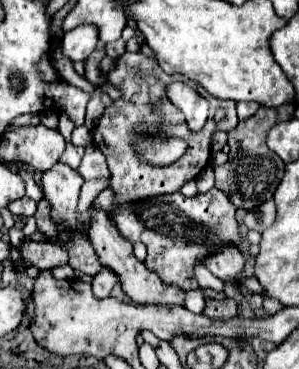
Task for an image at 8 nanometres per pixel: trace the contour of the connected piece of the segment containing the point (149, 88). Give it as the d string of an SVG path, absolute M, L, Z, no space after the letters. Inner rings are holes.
M124 52L116 62L118 62L116 70L112 70L108 74L108 82L122 88L122 98L114 100L114 104L104 110L102 118L98 120L98 124L92 132L94 144L102 150L102 154L108 160L108 168L112 172L110 186L116 192L116 202L118 204L134 202L134 200L142 200L146 196L178 192L184 182L196 178L208 166L210 140L212 140L214 132L218 132L218 130L230 132L238 124L236 102L216 100L204 88L198 88L198 82L192 82L190 86L194 86L194 90L198 90L210 102L210 110L214 110L216 106L222 106L226 110L226 120L222 124L216 124L212 118L208 118L206 126L202 130L190 132L186 126L186 118L182 118L182 112L166 98L166 86L170 82L174 82L176 76L164 74L154 58L148 58L140 52ZM138 126L146 126L146 130L158 130L158 134L174 134L176 138L186 138L186 142L188 142L186 154L178 162L174 162L174 166L162 168L164 174L154 174L154 170L158 170L158 168L146 166L146 162L138 162L138 158L134 158L134 150L130 150L130 138L134 138L134 130L138 130Z

